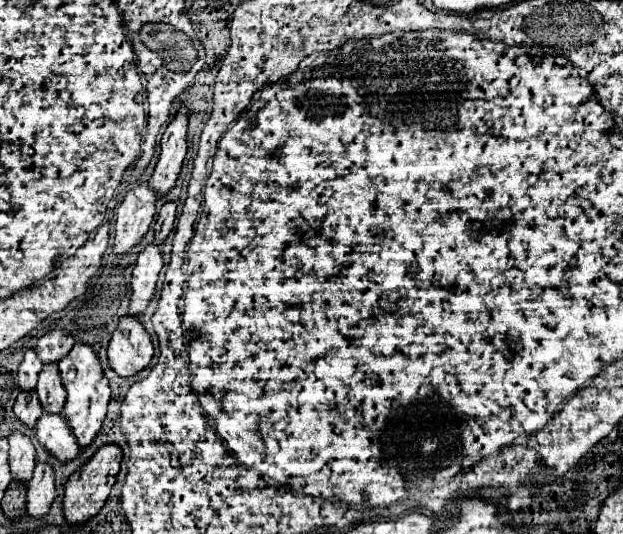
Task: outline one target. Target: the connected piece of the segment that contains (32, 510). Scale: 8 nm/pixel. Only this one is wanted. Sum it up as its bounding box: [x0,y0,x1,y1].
[27,463,55,517]

